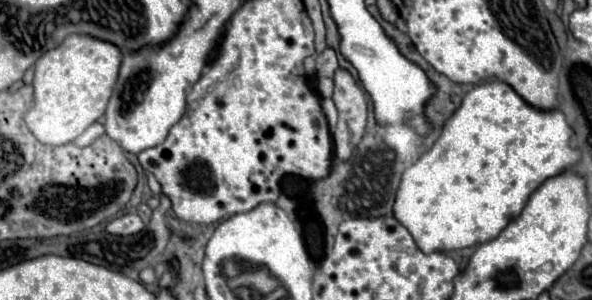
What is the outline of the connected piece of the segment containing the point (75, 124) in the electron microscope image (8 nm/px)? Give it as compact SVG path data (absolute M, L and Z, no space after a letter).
M67 35L67 39L41 55L35 63L35 99L25 115L27 127L45 145L75 141L93 121L101 119L115 87L123 51L91 35Z

